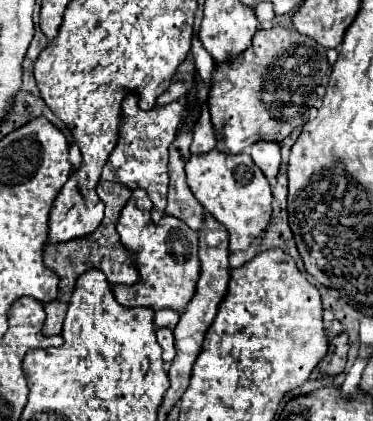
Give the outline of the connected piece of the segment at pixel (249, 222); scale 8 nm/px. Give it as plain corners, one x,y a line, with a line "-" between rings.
207,104
201,108
201,116
197,124
193,126
193,142
191,142
191,156
185,164
187,174
187,186
195,194
195,198
201,202
205,210
209,210
229,232
229,250
247,250
249,244
261,236
269,224
271,218
271,188
267,178
261,174
261,170
255,166
249,154
227,154
215,148
217,138
213,134
211,116

